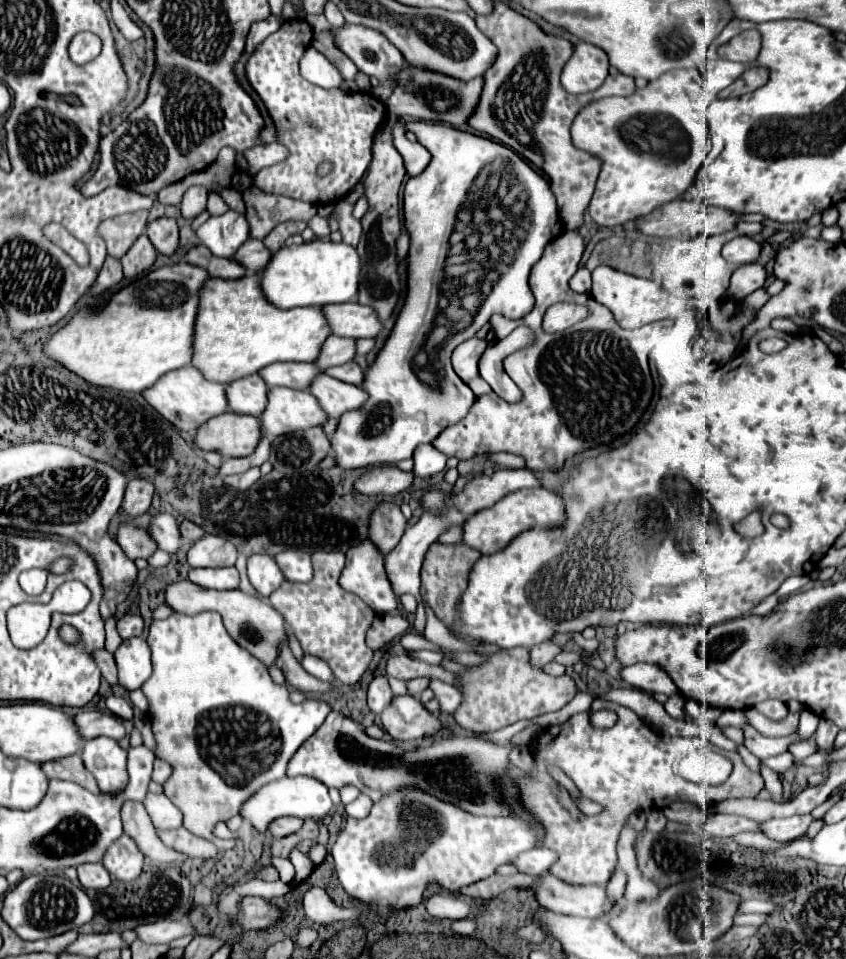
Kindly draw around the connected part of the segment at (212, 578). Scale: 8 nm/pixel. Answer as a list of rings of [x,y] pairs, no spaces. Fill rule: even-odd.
[[[233,566],[229,568],[193,568],[187,576],[193,584],[213,590],[235,590],[239,586],[239,574]]]

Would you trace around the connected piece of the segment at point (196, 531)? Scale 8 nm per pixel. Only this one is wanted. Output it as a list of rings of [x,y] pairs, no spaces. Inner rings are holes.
[[[183,520],[181,524],[179,524],[179,530],[181,530],[181,538],[183,540],[191,540],[191,542],[195,542],[197,538],[201,538],[203,534],[205,534],[205,530],[201,528],[201,526],[197,526],[197,524],[193,524],[193,522],[189,522],[189,520]]]

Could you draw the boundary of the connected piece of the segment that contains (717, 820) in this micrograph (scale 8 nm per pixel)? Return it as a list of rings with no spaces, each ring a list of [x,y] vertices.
[[[715,814],[705,822],[705,830],[711,836],[735,836],[739,832],[763,832],[761,822],[745,816]]]

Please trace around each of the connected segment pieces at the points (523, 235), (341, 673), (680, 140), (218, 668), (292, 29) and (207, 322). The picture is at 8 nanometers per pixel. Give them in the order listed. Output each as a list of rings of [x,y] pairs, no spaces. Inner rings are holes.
[[[415,120],[415,122],[407,122],[405,124],[407,130],[411,130],[419,144],[423,144],[429,152],[431,152],[431,162],[429,166],[415,178],[409,178],[407,184],[405,184],[405,190],[403,190],[403,218],[405,218],[405,228],[407,228],[407,234],[409,234],[409,254],[407,254],[407,296],[405,296],[405,304],[395,320],[395,326],[389,334],[389,338],[385,340],[383,348],[377,352],[377,358],[373,360],[373,364],[365,370],[365,380],[361,384],[361,388],[367,392],[367,402],[357,408],[357,410],[351,410],[351,412],[345,412],[341,418],[339,418],[339,426],[337,426],[337,432],[335,436],[331,438],[331,446],[333,446],[333,452],[337,452],[337,464],[345,470],[349,468],[363,468],[363,466],[381,466],[381,464],[397,464],[399,460],[405,460],[405,458],[411,458],[413,450],[419,446],[419,444],[431,444],[447,426],[453,426],[457,424],[467,412],[469,408],[473,406],[475,402],[475,394],[471,392],[471,388],[455,374],[453,366],[451,366],[451,352],[457,348],[459,342],[465,342],[469,338],[475,336],[475,332],[489,322],[491,314],[493,312],[507,312],[507,314],[513,314],[513,318],[517,316],[525,316],[525,312],[529,312],[529,308],[533,308],[533,294],[529,290],[529,284],[527,284],[527,276],[529,276],[529,270],[533,268],[533,264],[541,258],[541,252],[545,250],[545,246],[549,244],[549,240],[557,238],[561,232],[563,232],[563,224],[559,220],[559,212],[557,212],[557,202],[555,202],[555,196],[549,188],[549,182],[537,174],[523,158],[519,158],[511,148],[503,146],[503,144],[497,144],[489,138],[483,138],[483,136],[475,136],[475,134],[469,134],[469,132],[461,131],[450,124],[429,124],[429,122],[421,122],[421,120]],[[511,164],[511,172],[513,172],[513,180],[511,184],[505,184],[503,188],[503,182],[509,182],[509,170],[505,170],[505,166]],[[455,232],[455,236],[463,236],[463,252],[459,254],[459,264],[445,264],[447,260],[447,254],[449,254],[449,248],[451,248],[451,234]],[[483,258],[489,258],[489,266],[481,266],[483,264]],[[471,284],[475,284],[475,298],[455,298],[455,300],[449,300],[445,298],[443,294],[443,288],[447,286],[449,288],[469,288]]]
[[[319,550],[311,554],[311,562],[313,562],[313,578],[305,584],[283,582],[269,596],[269,604],[277,608],[279,614],[283,614],[283,618],[299,638],[301,648],[307,654],[325,660],[333,670],[335,678],[351,686],[359,682],[359,678],[363,676],[373,658],[373,650],[365,644],[365,632],[371,626],[375,612],[359,596],[339,586],[339,576],[345,566],[345,554],[337,550],[335,552]]]
[[[697,68],[671,70],[651,80],[645,88],[635,90],[631,96],[609,96],[595,100],[581,108],[571,126],[571,138],[577,148],[597,156],[601,160],[601,172],[597,176],[595,194],[589,204],[589,214],[599,226],[615,226],[653,212],[653,208],[679,198],[697,178],[709,150],[709,126],[707,126],[709,96],[703,90],[703,76]]]
[[[215,612],[197,616],[171,614],[165,620],[155,620],[149,628],[147,644],[153,652],[153,674],[141,686],[149,702],[149,722],[155,736],[155,756],[171,764],[173,772],[163,784],[165,796],[183,812],[183,826],[205,840],[215,840],[213,828],[217,822],[227,822],[235,816],[241,804],[261,784],[283,778],[289,758],[297,748],[317,732],[325,722],[331,706],[323,700],[305,700],[293,704],[285,684],[275,684],[255,656],[249,656],[221,624]]]
[[[285,20],[247,60],[247,80],[273,118],[277,142],[289,150],[289,156],[283,162],[259,170],[253,182],[265,192],[327,206],[337,204],[369,168],[373,138],[385,122],[387,108],[369,92],[343,92],[341,88],[325,90],[307,82],[299,74],[299,60],[311,46],[311,38],[313,28],[305,20]],[[321,162],[333,166],[325,176],[317,174]]]
[[[255,274],[237,280],[211,278],[199,290],[191,366],[211,382],[229,384],[273,362],[313,362],[321,340],[329,334],[329,326],[319,308],[279,310],[265,302]]]

